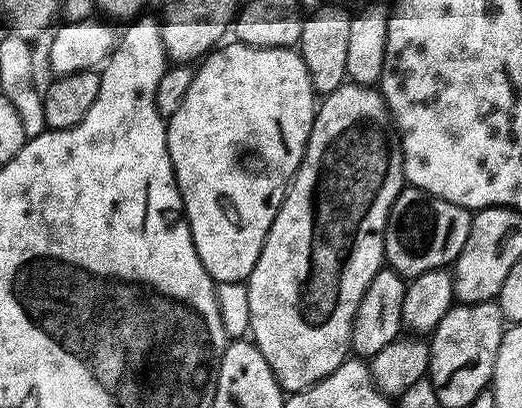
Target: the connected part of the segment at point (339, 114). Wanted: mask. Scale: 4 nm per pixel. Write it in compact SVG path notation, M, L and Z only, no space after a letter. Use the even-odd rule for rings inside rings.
M348 81L334 93L323 96L322 102L316 109L316 119L312 123L312 128L310 129L310 137L308 138L308 144L306 145L304 156L300 162L300 168L296 170L295 175L291 176L288 190L284 192L282 205L278 209L278 213L274 217L274 221L268 230L266 241L262 245L262 253L258 257L254 269L249 273L246 280L246 288L248 287L248 292L246 292L246 298L248 300L248 326L250 328L251 342L256 344L256 347L262 353L262 357L266 357L270 369L275 373L276 380L280 383L281 388L283 388L285 392L300 392L312 387L315 383L319 382L320 379L324 379L327 375L334 373L346 360L346 356L350 351L350 340L346 338L346 333L352 333L352 322L350 322L348 317L350 317L350 311L355 311L355 309L352 308L354 303L350 303L350 301L357 301L357 299L352 299L352 297L356 297L356 293L354 293L354 295L348 295L348 293L342 295L342 305L340 305L342 311L334 311L334 313L330 313L330 315L323 317L324 319L328 319L330 323L327 323L327 325L322 328L322 331L315 317L304 319L304 311L311 312L319 305L320 287L322 287L322 283L326 283L326 289L332 287L332 275L328 275L328 271L332 271L332 267L328 267L328 263L332 263L332 259L348 259L348 289L356 289L356 285L358 285L358 287L360 287L360 285L370 285L370 277L374 277L374 273L378 273L385 266L384 230L388 224L390 209L394 205L398 193L403 191L405 186L404 158L400 152L400 144L394 138L394 127L390 122L388 109L384 106L384 98L381 97L379 90L377 90L376 87L359 87L356 83ZM312 255L316 255L316 259L324 259L324 255L328 255L328 259L324 259L324 275L322 275L322 283L320 283L320 275L316 275L316 271L320 271L320 267L312 267L312 263L316 263L316 259L312 259ZM320 335L324 335L324 356L321 357L320 363L316 359L312 359L308 363L308 359L304 354L306 354L307 351L315 349L316 342L319 341ZM295 351L300 354L297 359L292 356Z

